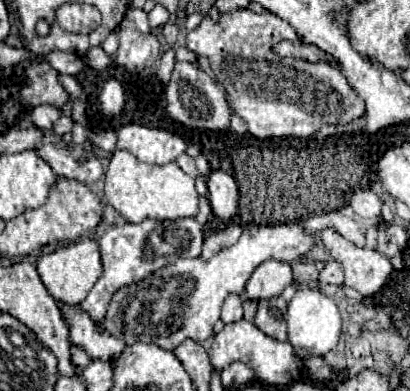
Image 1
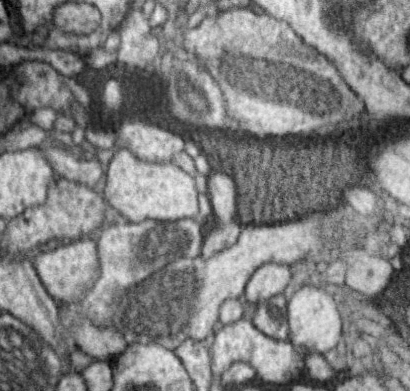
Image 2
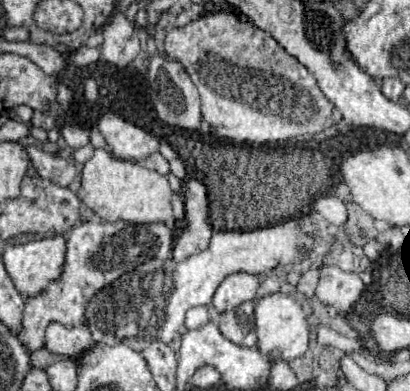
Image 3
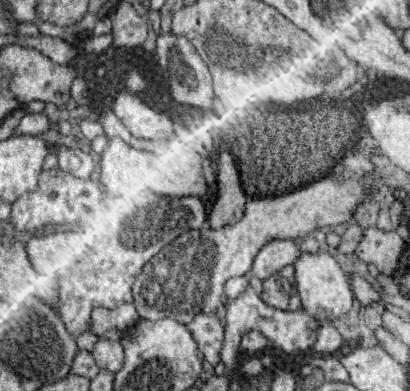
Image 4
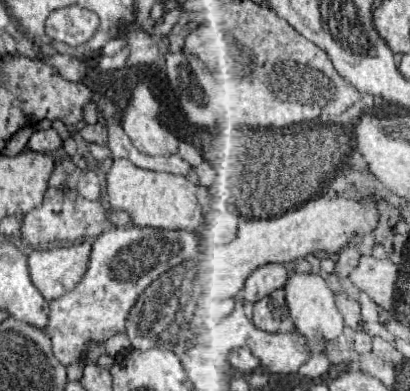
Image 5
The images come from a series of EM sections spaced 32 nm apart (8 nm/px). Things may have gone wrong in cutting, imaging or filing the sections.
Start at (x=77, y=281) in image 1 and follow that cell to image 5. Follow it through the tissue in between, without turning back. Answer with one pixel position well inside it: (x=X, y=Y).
(x=54, y=273)

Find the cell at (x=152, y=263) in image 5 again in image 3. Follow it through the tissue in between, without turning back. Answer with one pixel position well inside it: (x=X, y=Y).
(x=99, y=253)

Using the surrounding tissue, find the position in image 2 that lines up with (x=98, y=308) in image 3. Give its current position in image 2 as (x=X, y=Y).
(x=130, y=308)

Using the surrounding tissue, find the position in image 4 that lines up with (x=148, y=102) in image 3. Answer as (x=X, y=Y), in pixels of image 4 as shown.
(x=160, y=85)

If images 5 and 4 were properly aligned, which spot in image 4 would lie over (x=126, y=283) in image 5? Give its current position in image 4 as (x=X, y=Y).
(x=134, y=253)

